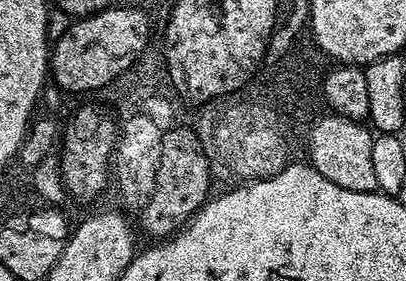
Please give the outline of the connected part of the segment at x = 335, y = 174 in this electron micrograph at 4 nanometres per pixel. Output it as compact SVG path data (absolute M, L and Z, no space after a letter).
M327 113L324 119L322 116L312 124L307 149L311 156L312 168L321 177L333 181L333 185L341 185L341 189L369 193L379 191L376 173L372 168L373 143L372 132L360 120L346 119L334 113Z

